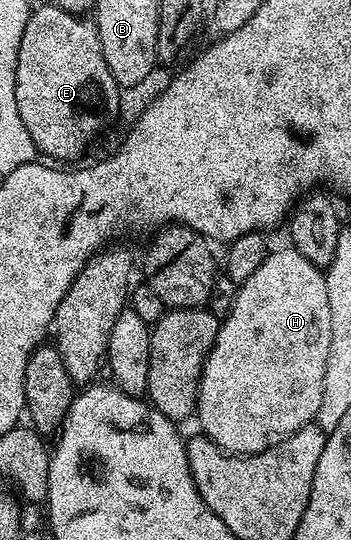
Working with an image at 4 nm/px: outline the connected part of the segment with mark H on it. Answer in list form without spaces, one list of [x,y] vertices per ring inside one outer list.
[[[293,248],[278,250],[267,253],[264,264],[248,276],[248,280],[238,286],[238,294],[234,298],[234,303],[230,306],[230,311],[221,319],[218,335],[214,341],[214,346],[206,358],[206,363],[200,376],[198,385],[198,404],[196,407],[196,419],[202,425],[201,433],[207,438],[211,438],[221,450],[235,456],[245,456],[247,454],[259,454],[269,450],[271,446],[277,446],[284,441],[289,434],[294,434],[301,426],[311,425],[318,417],[320,400],[324,392],[324,376],[326,375],[326,365],[328,364],[328,352],[330,351],[330,333],[332,332],[332,312],[328,308],[328,288],[326,287],[326,275],[317,266],[313,266],[300,252]]]

